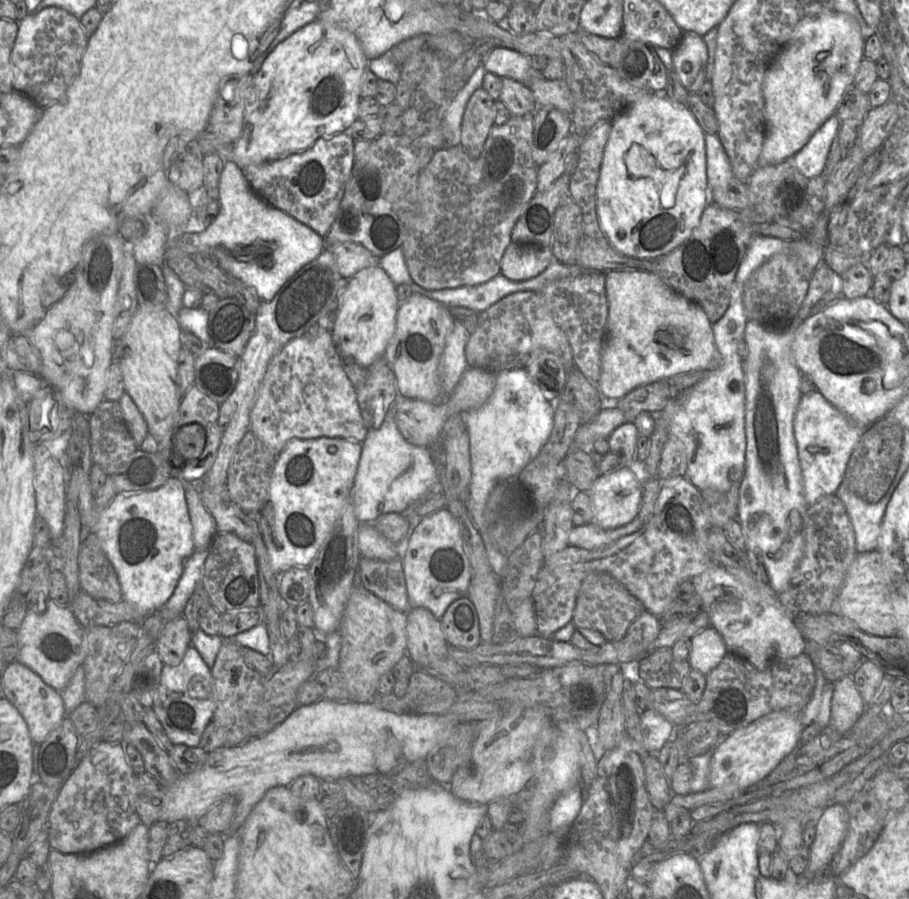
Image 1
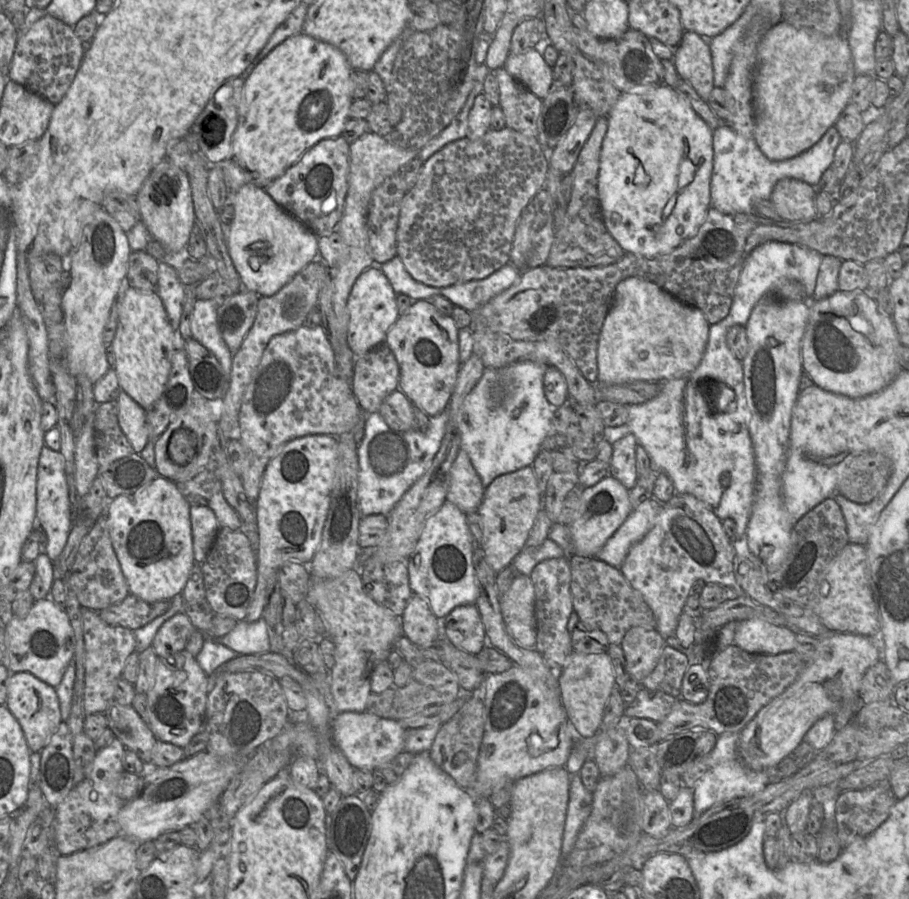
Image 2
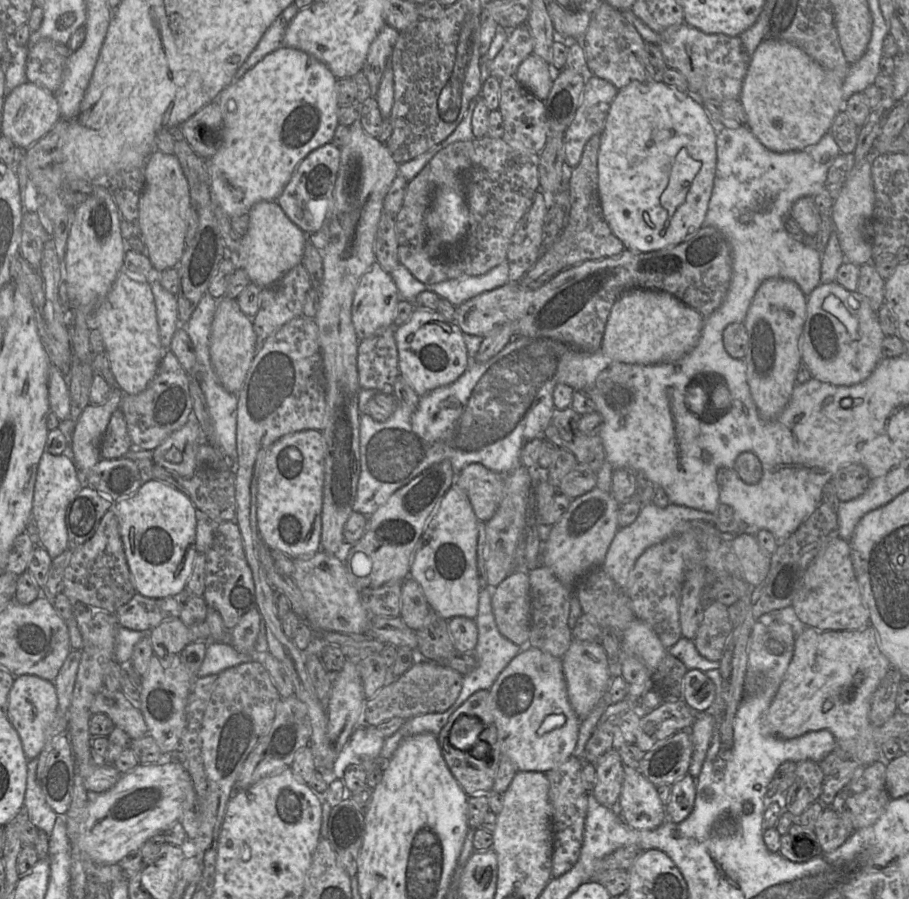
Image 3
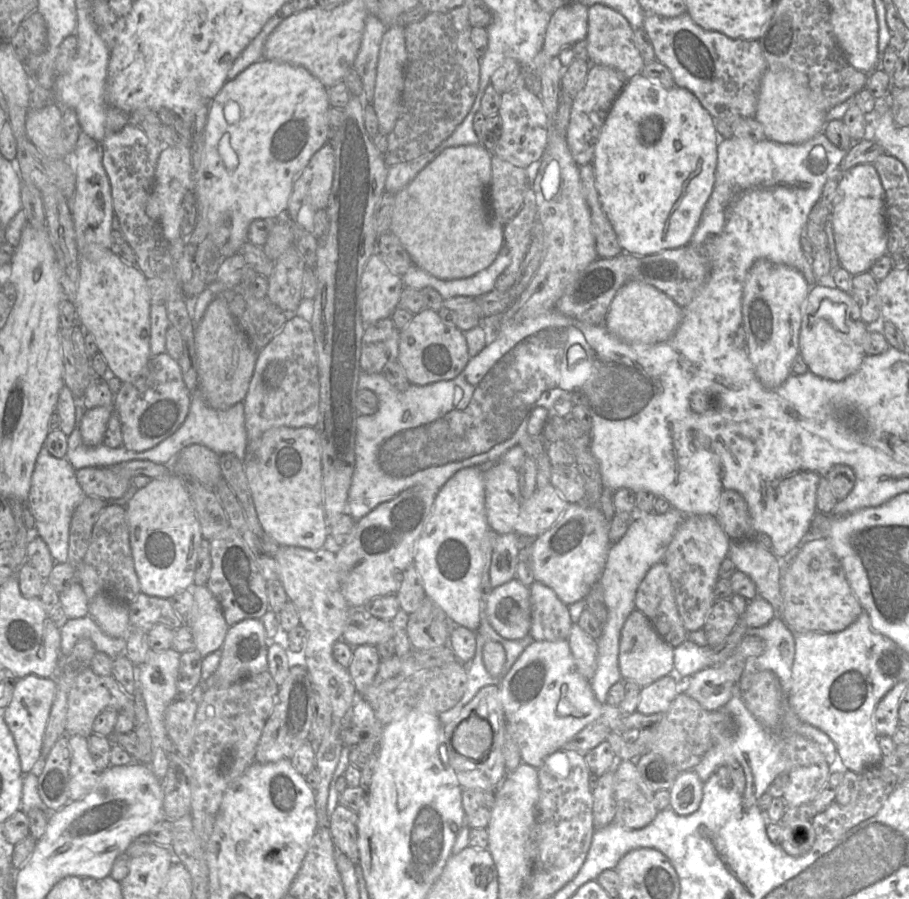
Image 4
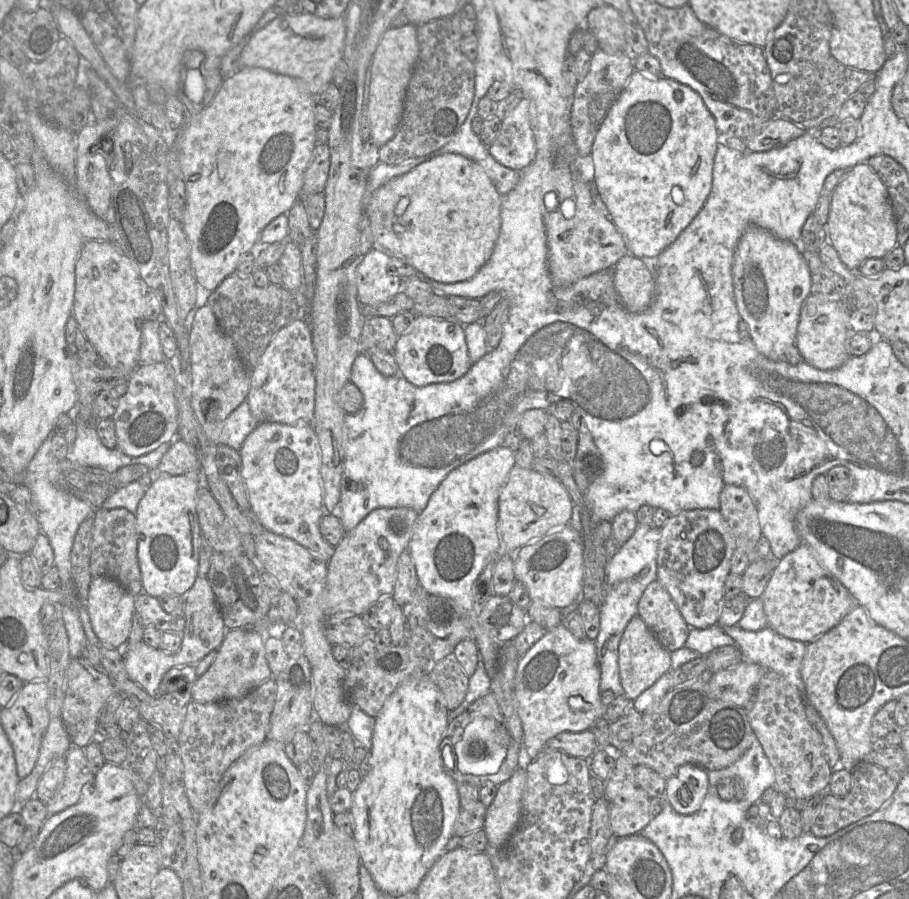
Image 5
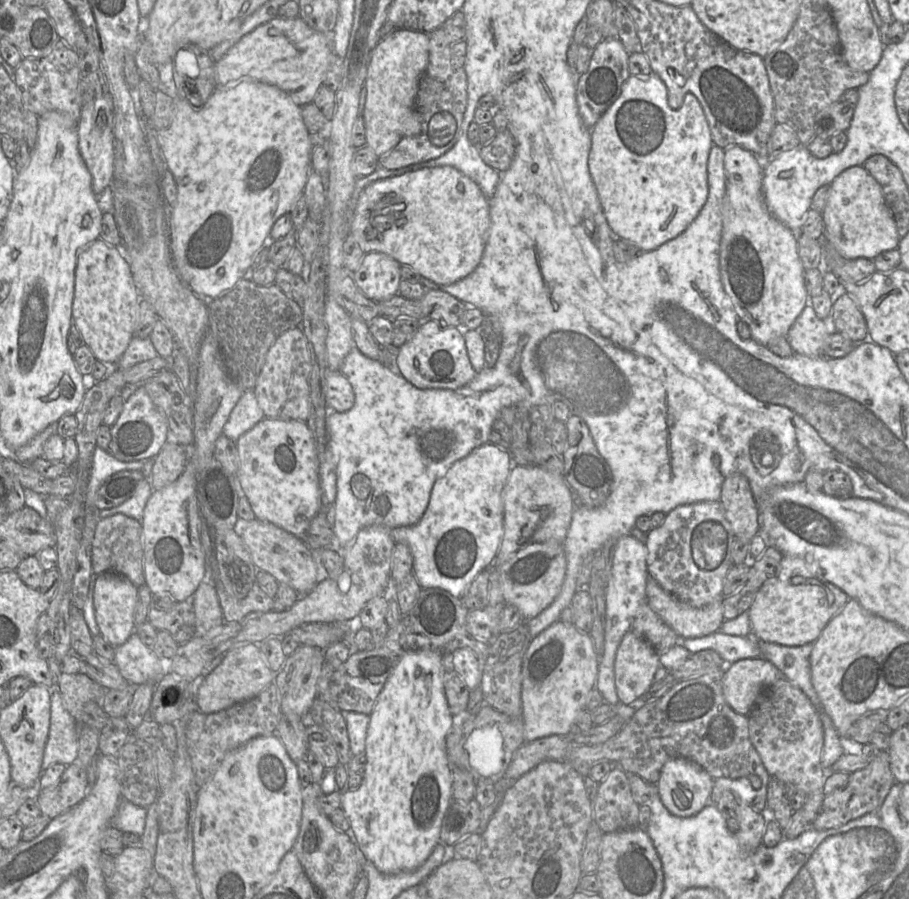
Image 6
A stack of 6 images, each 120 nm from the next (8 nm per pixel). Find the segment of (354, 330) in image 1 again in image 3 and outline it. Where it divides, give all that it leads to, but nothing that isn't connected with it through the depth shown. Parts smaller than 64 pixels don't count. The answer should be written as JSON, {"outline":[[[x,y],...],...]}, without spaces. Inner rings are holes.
{"outline":[[[376,261],[366,271],[355,291],[352,303],[352,323],[356,335],[361,341],[376,333],[380,328],[394,326],[393,321],[396,314],[397,303],[400,299],[397,286],[391,277]]]}

